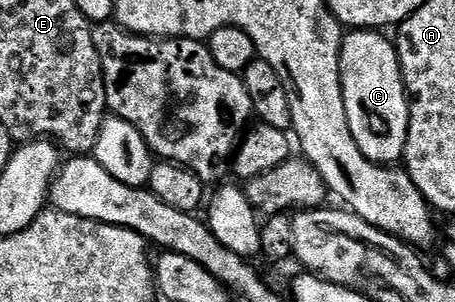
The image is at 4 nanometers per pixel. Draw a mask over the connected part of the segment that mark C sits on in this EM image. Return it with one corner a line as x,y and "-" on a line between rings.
354,29
344,34
341,43
341,90
349,130
359,151
363,151
363,155
377,165
392,166
400,162
405,155
409,126
409,96
405,93
397,46
385,36
384,32
371,29

